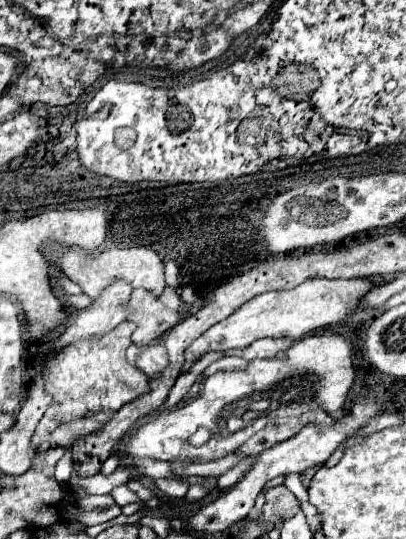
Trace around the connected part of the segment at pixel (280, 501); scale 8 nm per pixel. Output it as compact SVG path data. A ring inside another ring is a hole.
M277 485L277 487L271 487L267 489L267 501L263 505L263 517L271 517L271 513L289 519L293 517L297 511L299 511L299 501L295 499L295 495L285 487L285 485Z

